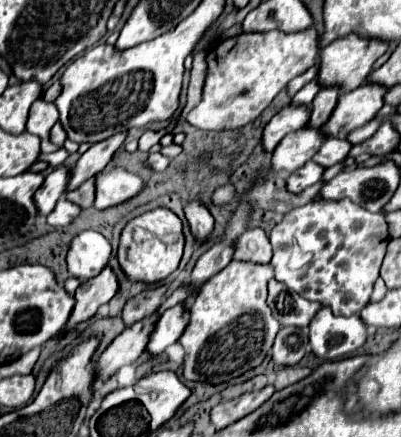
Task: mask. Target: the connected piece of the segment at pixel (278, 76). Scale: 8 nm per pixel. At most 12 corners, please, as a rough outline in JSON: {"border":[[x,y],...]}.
{"border":[[318,31],[240,33],[208,51],[204,131],[252,123],[316,65]]}

